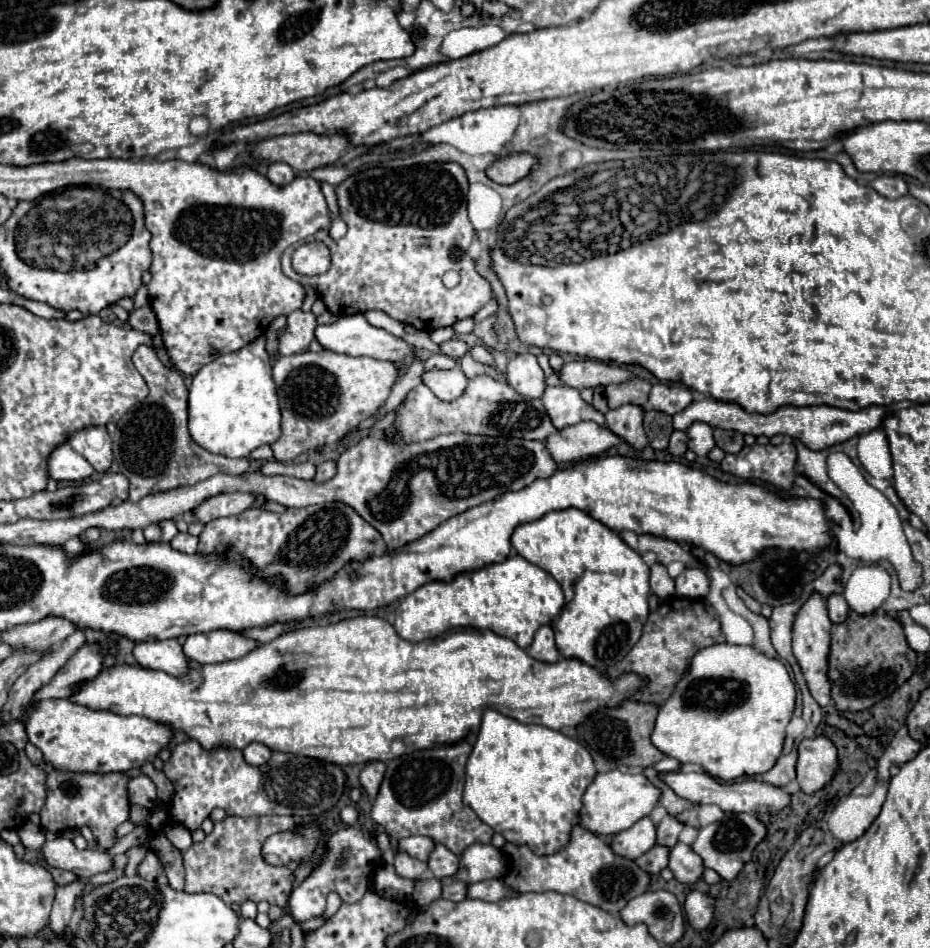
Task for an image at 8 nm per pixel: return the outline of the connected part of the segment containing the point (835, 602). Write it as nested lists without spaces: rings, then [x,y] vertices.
[[[836,594],[836,596],[830,596],[826,602],[828,602],[828,614],[830,614],[830,620],[832,620],[834,624],[838,624],[838,622],[842,622],[842,620],[848,618],[850,608],[848,608],[844,596]]]

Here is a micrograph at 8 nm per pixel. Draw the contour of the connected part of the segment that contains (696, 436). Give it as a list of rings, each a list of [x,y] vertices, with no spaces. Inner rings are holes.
[[[694,422],[688,430],[688,448],[694,450],[698,456],[708,456],[708,452],[716,446],[712,436],[712,426],[706,422]]]

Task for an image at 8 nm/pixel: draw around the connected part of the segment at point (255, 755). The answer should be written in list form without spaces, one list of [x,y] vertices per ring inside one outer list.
[[[248,744],[242,752],[244,752],[246,762],[252,764],[252,766],[262,766],[272,756],[272,750],[268,746],[264,746],[264,744]]]

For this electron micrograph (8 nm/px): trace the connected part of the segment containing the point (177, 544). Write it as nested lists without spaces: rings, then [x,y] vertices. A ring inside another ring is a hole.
[[[178,532],[174,538],[172,538],[172,548],[180,550],[180,552],[186,552],[186,554],[194,554],[196,548],[198,548],[198,538],[188,534],[188,532]]]

